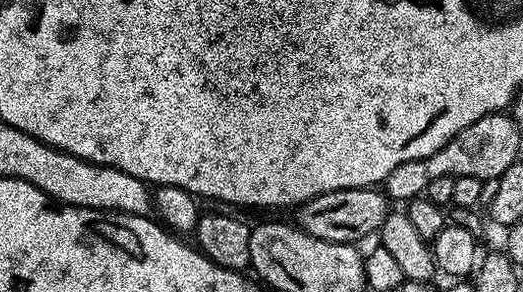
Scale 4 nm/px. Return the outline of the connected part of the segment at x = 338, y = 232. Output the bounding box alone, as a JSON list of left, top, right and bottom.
[298,187,390,244]

